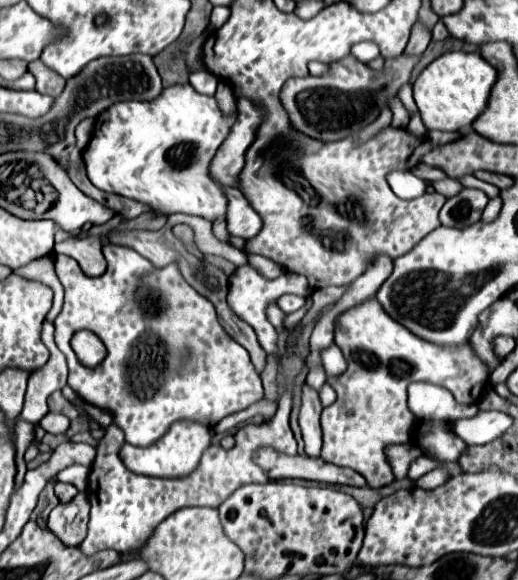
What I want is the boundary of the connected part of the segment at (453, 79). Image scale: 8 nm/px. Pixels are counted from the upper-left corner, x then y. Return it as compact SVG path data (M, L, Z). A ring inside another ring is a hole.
M450 51L434 59L412 83L414 101L418 105L420 117L428 131L458 131L468 127L486 107L490 89L496 81L496 69L480 57L480 53Z

